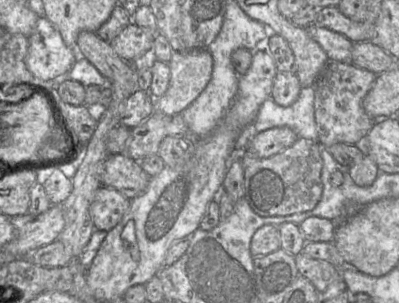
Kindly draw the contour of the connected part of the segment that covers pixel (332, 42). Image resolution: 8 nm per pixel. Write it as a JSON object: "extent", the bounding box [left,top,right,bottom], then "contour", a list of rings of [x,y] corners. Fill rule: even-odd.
{"extent":[306,24,354,62],"contour":[[[317,24],[306,29],[324,49],[330,61],[351,62],[354,42],[346,36]]]}

